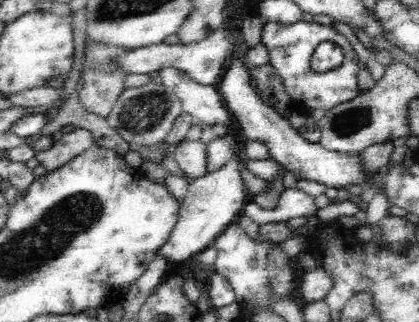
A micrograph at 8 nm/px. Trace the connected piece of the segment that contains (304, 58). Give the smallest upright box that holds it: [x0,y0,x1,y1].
[261,21,360,113]

